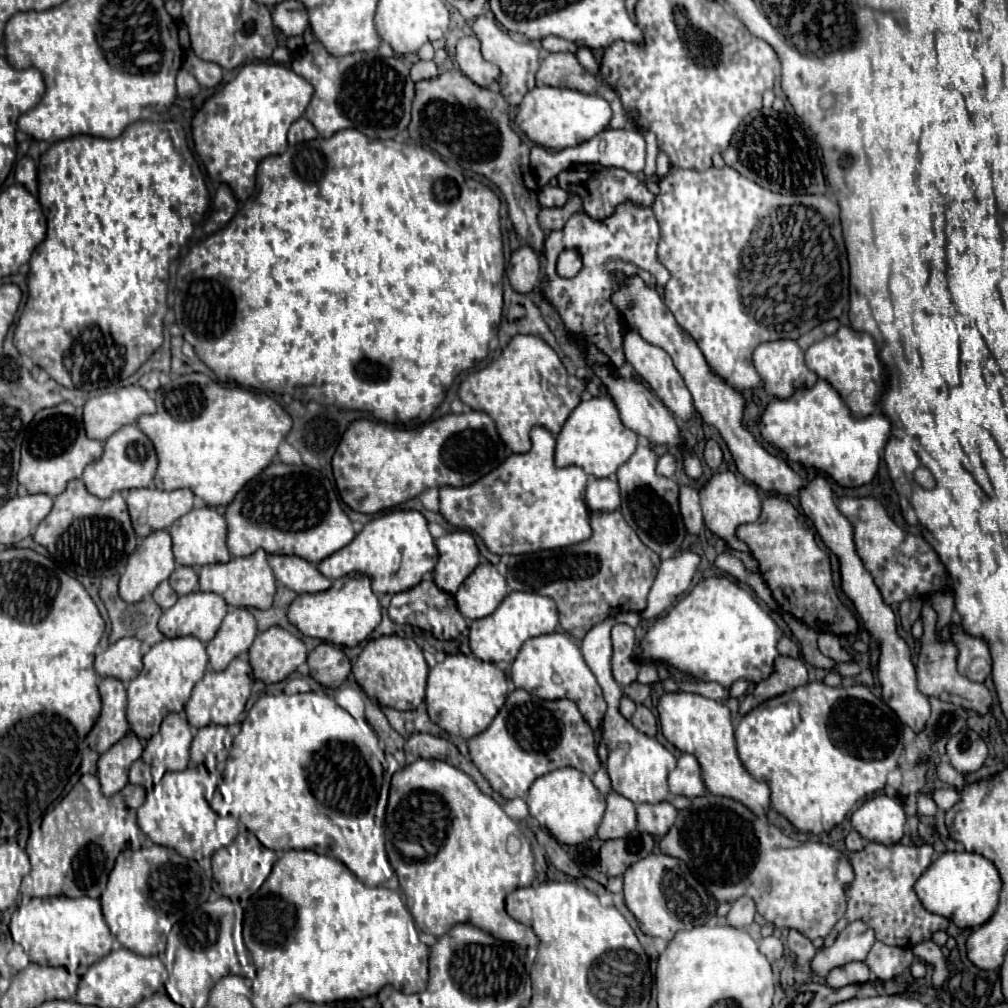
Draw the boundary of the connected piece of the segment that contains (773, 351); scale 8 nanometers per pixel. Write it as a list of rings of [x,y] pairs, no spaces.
[[[780,339],[760,343],[754,349],[752,363],[772,397],[786,399],[800,387],[812,387],[818,377],[804,363],[804,351],[796,341]]]

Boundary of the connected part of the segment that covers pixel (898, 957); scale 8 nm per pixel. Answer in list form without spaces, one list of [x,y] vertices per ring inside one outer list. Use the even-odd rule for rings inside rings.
[[[876,941],[866,957],[866,965],[872,975],[880,981],[888,981],[892,977],[902,975],[914,961],[914,953],[908,947],[890,947],[882,941]]]

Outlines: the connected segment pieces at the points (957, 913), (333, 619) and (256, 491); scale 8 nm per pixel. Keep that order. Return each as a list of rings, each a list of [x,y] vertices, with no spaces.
[[[944,851],[938,859],[934,859],[928,869],[920,875],[914,885],[914,891],[930,913],[948,917],[958,927],[980,927],[984,925],[998,905],[1000,895],[1000,875],[998,869],[984,857],[968,851]]]
[[[350,573],[332,581],[332,587],[322,593],[298,595],[288,607],[288,621],[308,637],[322,639],[334,645],[356,647],[374,631],[380,623],[380,603],[370,589],[370,577],[364,573]]]
[[[268,465],[268,469],[236,493],[226,507],[224,519],[228,525],[226,545],[234,557],[246,557],[256,549],[264,549],[266,553],[298,555],[318,565],[356,535],[348,515],[340,507],[336,487],[320,471],[306,465]]]

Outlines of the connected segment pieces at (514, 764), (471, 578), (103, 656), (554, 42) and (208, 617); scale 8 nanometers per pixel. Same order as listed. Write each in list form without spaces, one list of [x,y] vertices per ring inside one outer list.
[[[524,689],[508,693],[504,707],[490,727],[468,741],[470,759],[504,799],[524,797],[534,779],[560,767],[574,767],[590,777],[602,767],[594,729],[584,721],[578,705],[568,699],[544,701]]]
[[[480,563],[460,585],[454,597],[460,613],[472,621],[494,613],[506,595],[508,585],[498,569],[492,563]]]
[[[124,637],[112,643],[94,659],[94,669],[100,677],[116,677],[124,683],[134,679],[142,669],[142,643],[136,637]]]
[[[556,35],[544,37],[544,39],[542,39],[542,47],[544,47],[546,51],[552,51],[552,53],[558,53],[558,51],[570,51],[570,53],[574,53],[574,51],[578,49],[576,43],[566,41],[566,39],[562,39],[562,37],[556,37]]]
[[[196,591],[178,597],[176,605],[162,613],[158,629],[164,637],[192,635],[208,643],[216,635],[226,613],[228,605],[220,595]]]

